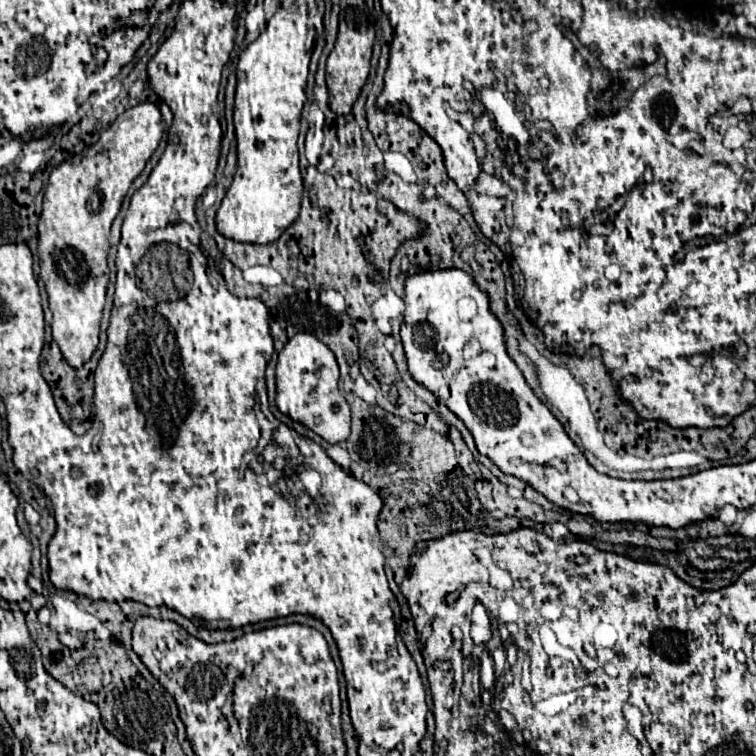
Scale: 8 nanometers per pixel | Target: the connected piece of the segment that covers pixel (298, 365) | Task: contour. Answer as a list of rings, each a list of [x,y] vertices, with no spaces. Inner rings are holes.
[[[297,333],[279,353],[277,361],[277,397],[279,411],[293,421],[303,423],[327,443],[341,443],[349,437],[349,405],[339,393],[339,365],[333,351],[311,333]]]

